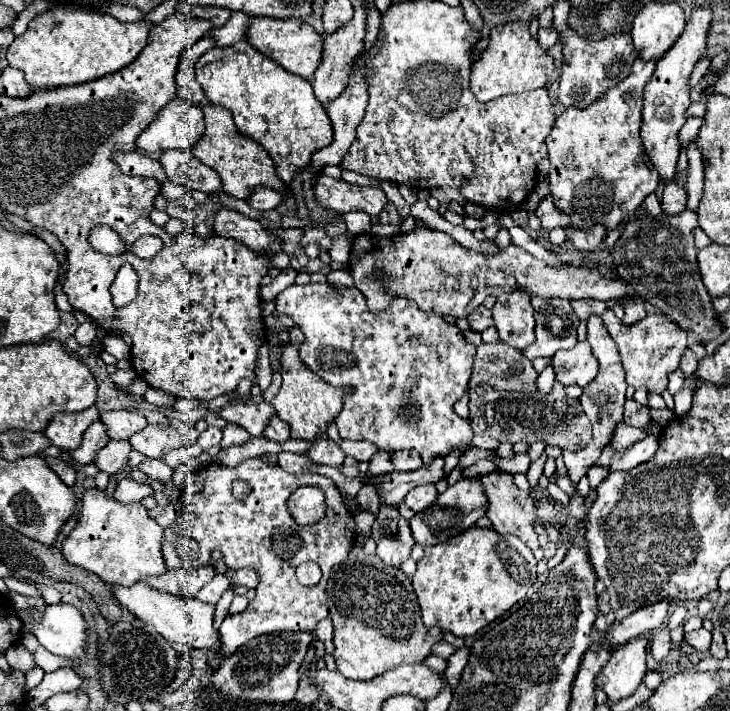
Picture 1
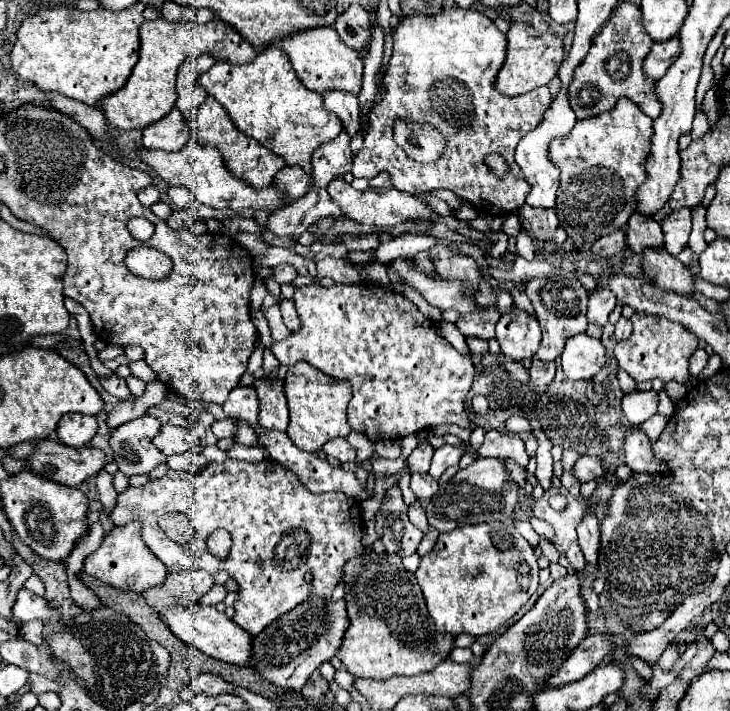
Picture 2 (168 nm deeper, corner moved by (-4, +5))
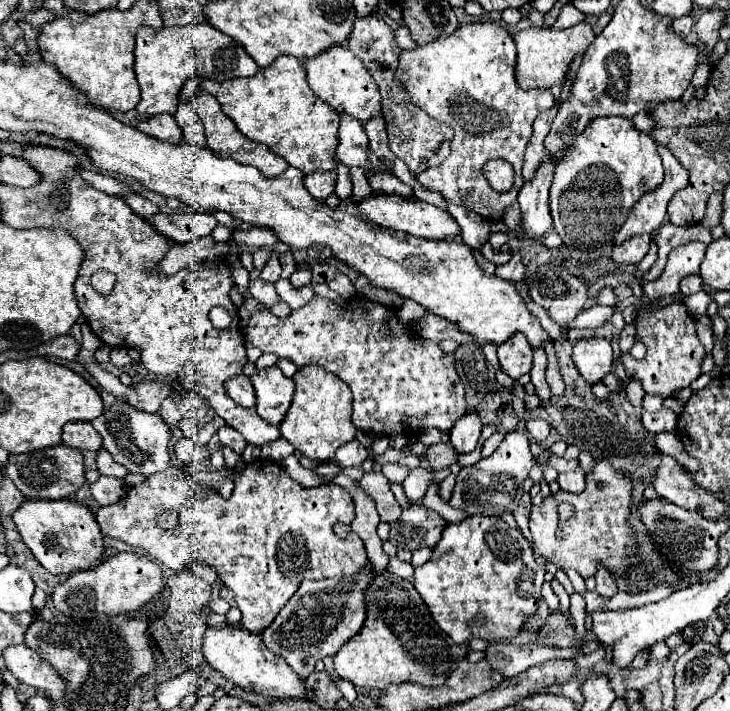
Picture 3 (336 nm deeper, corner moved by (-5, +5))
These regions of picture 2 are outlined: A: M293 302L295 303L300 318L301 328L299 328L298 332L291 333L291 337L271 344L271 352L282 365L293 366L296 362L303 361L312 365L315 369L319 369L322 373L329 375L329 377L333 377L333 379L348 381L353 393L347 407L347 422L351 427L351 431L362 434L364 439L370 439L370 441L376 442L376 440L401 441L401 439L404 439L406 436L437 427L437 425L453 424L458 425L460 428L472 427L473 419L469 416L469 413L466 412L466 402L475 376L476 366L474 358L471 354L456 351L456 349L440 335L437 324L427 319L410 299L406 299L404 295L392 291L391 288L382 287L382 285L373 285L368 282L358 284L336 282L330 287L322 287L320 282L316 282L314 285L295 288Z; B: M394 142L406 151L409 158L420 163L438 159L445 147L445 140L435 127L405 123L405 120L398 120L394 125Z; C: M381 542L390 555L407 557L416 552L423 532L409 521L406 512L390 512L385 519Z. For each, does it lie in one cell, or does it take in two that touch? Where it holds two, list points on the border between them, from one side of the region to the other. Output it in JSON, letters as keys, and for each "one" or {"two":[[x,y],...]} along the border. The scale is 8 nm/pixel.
{"A":"one","B":"one","C":"one"}

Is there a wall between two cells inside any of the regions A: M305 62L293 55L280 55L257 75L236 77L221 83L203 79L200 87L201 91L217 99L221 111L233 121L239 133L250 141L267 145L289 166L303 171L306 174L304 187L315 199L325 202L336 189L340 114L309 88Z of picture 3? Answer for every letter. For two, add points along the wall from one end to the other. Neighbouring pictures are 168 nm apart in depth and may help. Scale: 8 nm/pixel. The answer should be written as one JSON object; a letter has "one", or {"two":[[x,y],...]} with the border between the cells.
{"A":{"two":[[335,170],[315,171],[306,174]]}}

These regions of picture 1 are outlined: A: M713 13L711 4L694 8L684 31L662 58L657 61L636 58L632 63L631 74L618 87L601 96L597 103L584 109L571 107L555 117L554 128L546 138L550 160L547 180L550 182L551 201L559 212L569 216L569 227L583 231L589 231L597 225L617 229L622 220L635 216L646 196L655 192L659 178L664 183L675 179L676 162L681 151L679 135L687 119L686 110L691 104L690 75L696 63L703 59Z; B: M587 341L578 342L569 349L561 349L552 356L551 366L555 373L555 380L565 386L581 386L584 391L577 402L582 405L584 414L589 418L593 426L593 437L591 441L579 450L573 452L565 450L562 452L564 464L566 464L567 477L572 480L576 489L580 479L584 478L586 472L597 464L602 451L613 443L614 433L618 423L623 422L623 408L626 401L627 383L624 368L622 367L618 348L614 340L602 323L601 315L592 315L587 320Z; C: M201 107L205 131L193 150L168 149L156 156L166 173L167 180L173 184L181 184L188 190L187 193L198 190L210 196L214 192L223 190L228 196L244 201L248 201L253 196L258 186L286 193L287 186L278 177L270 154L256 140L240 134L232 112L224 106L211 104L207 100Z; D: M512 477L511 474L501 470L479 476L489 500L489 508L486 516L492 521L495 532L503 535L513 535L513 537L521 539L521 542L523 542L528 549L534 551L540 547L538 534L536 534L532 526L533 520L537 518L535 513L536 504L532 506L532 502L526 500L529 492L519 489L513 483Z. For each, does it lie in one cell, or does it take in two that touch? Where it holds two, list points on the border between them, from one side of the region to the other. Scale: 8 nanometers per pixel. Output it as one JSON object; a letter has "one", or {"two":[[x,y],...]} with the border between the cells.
{"A":{"two":[[657,61],[642,89],[643,102],[639,136],[646,160],[659,177]]},"B":{"two":[[587,341],[590,351],[597,360],[598,370],[595,376],[583,388]]},"C":{"two":[[192,150],[192,153],[209,166],[221,179],[223,189]]},"D":"one"}

